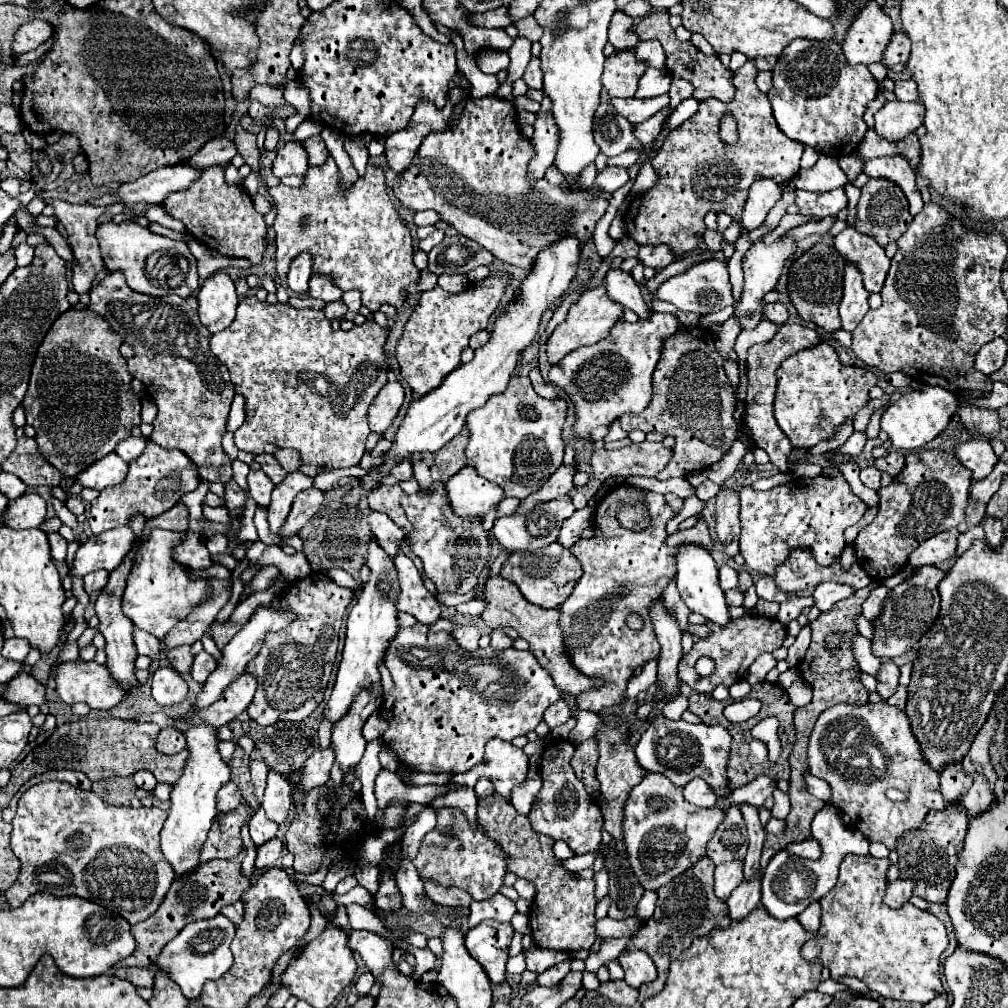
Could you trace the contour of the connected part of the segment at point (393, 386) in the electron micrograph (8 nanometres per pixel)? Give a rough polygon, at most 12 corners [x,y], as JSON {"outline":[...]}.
{"outline":[[388,381],[370,405],[370,429],[384,433],[404,403],[402,385]]}

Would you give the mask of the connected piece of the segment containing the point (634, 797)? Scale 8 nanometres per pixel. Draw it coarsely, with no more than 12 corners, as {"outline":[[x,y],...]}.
{"outline":[[648,773],[624,807],[630,865],[656,891],[724,821]]}

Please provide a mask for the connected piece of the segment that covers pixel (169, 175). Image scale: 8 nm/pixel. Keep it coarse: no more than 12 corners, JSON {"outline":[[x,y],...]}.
{"outline":[[192,165],[154,169],[120,185],[124,205],[158,203],[190,189],[200,177]]}

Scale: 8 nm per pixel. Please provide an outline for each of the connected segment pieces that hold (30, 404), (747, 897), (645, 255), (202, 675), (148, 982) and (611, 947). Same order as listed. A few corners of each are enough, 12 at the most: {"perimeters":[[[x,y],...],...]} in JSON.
{"perimeters":[[[68,309],[22,407],[70,479],[142,423],[122,337]],[[760,873],[742,883],[726,901],[732,921],[760,903]],[[666,245],[640,247],[638,259],[652,269],[674,261]],[[206,651],[198,653],[190,677],[204,683],[216,669],[216,661]],[[126,967],[114,971],[116,977],[136,987],[152,987],[152,969]],[[631,938],[605,940],[597,953],[584,961],[586,971],[596,972],[616,959]]]}

